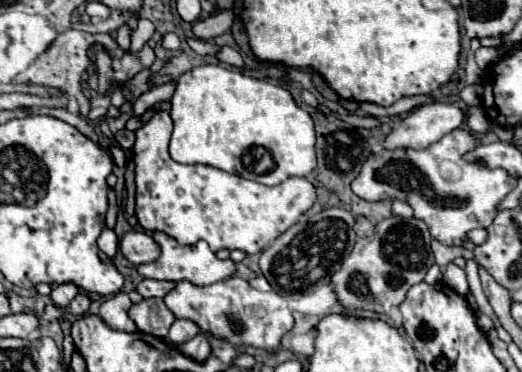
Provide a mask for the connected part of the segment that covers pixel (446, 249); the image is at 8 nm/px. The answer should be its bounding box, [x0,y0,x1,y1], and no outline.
[432,240,474,268]

